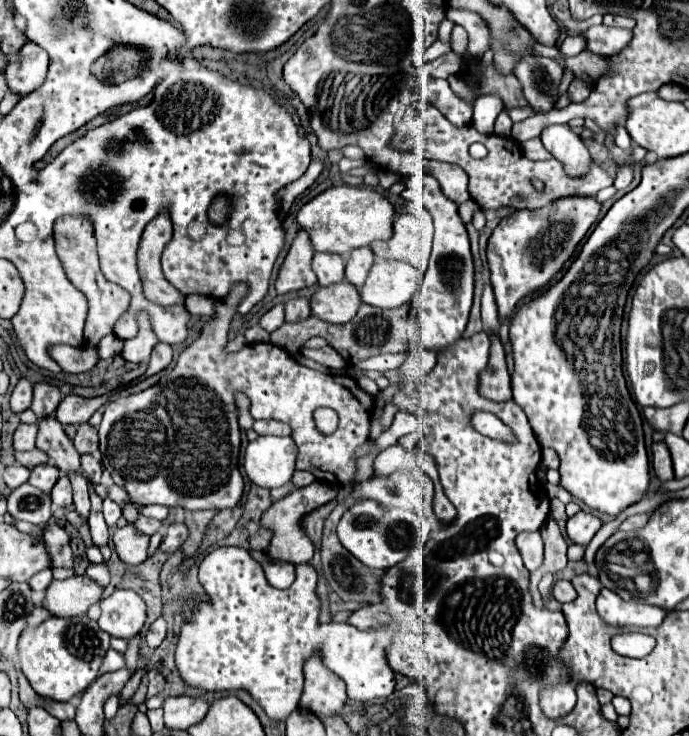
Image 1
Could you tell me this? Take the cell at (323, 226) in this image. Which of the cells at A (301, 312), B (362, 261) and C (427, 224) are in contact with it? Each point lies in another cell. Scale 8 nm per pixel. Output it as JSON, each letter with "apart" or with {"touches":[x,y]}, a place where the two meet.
{"A":"apart","B":{"touches":[355,248]},"C":{"touches":[392,232]}}

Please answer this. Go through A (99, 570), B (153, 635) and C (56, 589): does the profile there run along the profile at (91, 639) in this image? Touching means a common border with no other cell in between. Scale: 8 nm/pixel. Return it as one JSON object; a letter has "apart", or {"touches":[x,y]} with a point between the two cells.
{"A":"apart","B":"apart","C":{"touches":[68,616]}}

